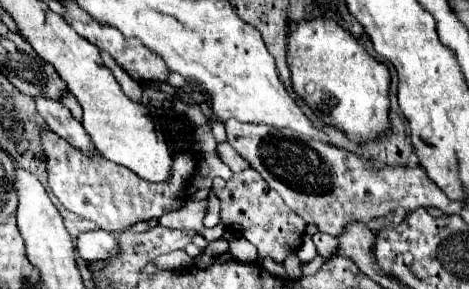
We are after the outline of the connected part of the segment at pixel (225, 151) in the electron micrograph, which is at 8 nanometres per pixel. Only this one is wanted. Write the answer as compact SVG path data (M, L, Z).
M229 144L229 146L217 146L217 152L222 158L222 162L232 170L232 172L242 172L248 168L248 162L234 150L234 148Z

